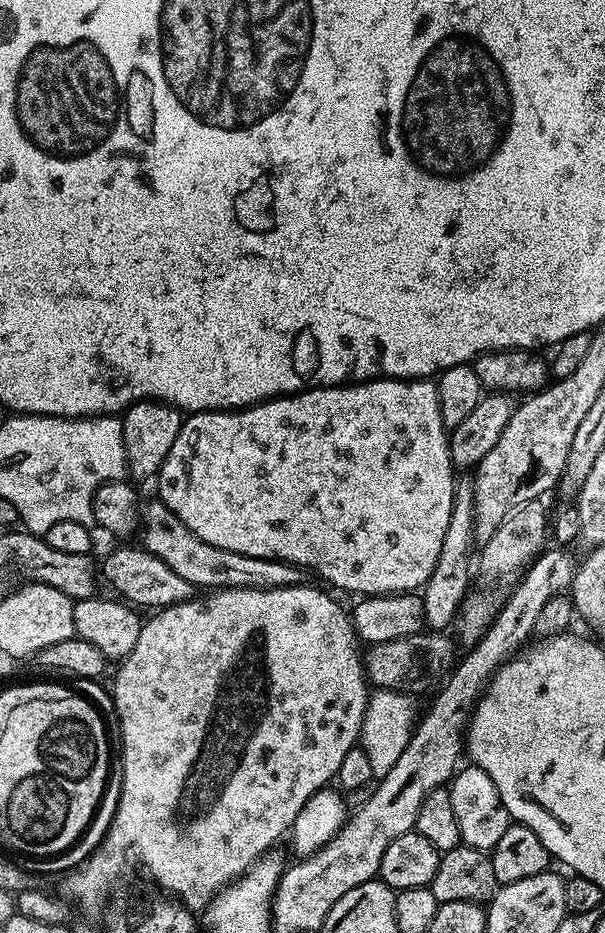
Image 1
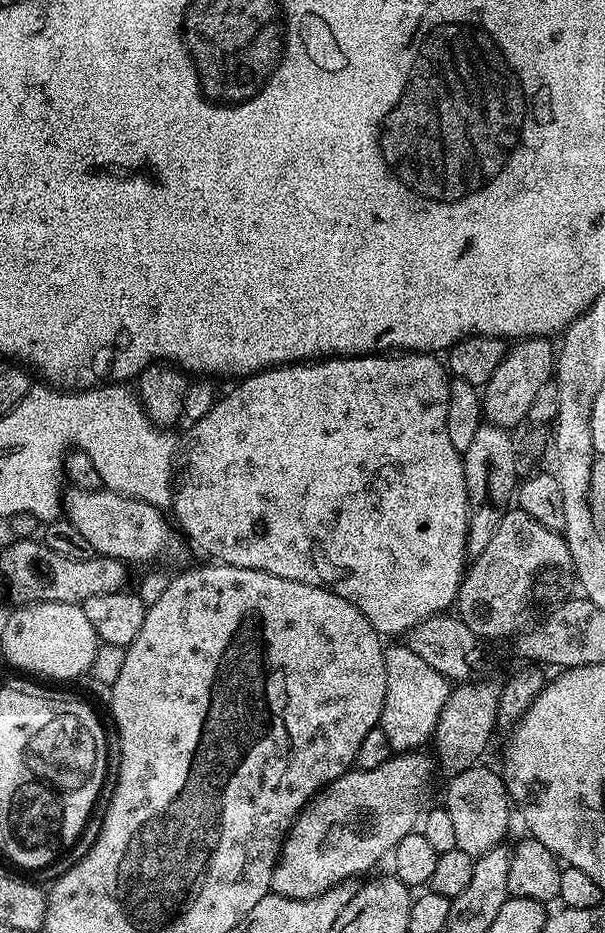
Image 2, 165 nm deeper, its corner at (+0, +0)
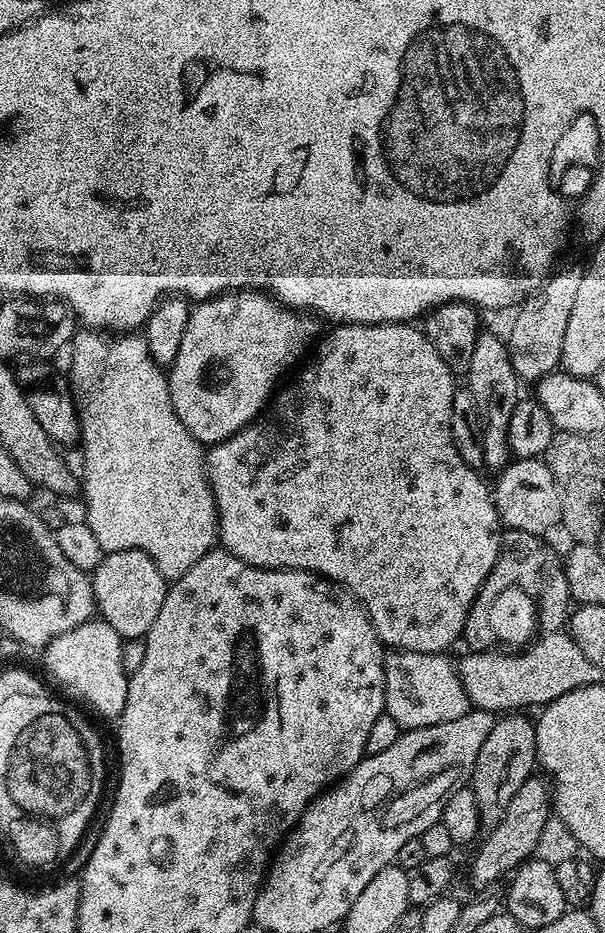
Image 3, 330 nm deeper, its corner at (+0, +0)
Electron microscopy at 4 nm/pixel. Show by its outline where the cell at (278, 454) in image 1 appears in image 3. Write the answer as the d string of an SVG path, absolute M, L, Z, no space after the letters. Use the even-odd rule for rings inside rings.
M411 323L340 324L333 328L336 329L334 329L325 340L323 337L323 339L319 341L318 347L315 349L315 352L317 351L316 357L314 357L312 361L309 359L307 363L299 369L299 372L301 371L300 377L298 377L293 384L285 383L283 387L273 395L270 403L265 407L264 411L260 413L255 422L245 426L238 434L234 434L222 442L211 445L211 447L207 449L206 471L208 473L208 484L212 488L214 502L216 503L219 543L222 545L223 551L234 554L234 558L238 558L242 562L246 562L255 568L295 568L298 572L315 572L317 576L323 576L324 579L332 581L333 584L347 588L348 591L360 601L360 605L364 607L364 611L367 612L368 617L372 619L372 624L376 627L376 633L378 634L380 643L389 649L399 650L401 652L447 653L449 651L447 648L450 647L455 640L459 641L461 637L463 637L464 623L467 621L467 615L471 612L471 604L474 602L475 596L479 594L480 587L487 578L487 575L490 574L491 568L499 556L502 535L502 517L499 508L496 506L489 485L488 488L484 485L484 480L480 477L481 473L477 471L477 469L466 466L466 462L462 462L462 458L458 454L458 450L452 441L450 406L454 402L454 394L458 387L457 377L446 366L446 362L442 362L441 356L438 355L438 350L434 350L434 346L429 342L423 331Z

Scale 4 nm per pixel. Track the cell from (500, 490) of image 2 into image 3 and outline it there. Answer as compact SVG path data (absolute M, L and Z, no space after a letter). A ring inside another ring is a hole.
M488 330L481 331L478 342L474 346L474 358L470 358L470 366L466 373L466 387L474 394L474 402L478 406L478 414L482 422L482 458L484 468L493 474L507 469L510 463L508 451L508 431L510 430L510 414L516 403L522 399L522 381L517 376L510 362L507 343L500 340Z

